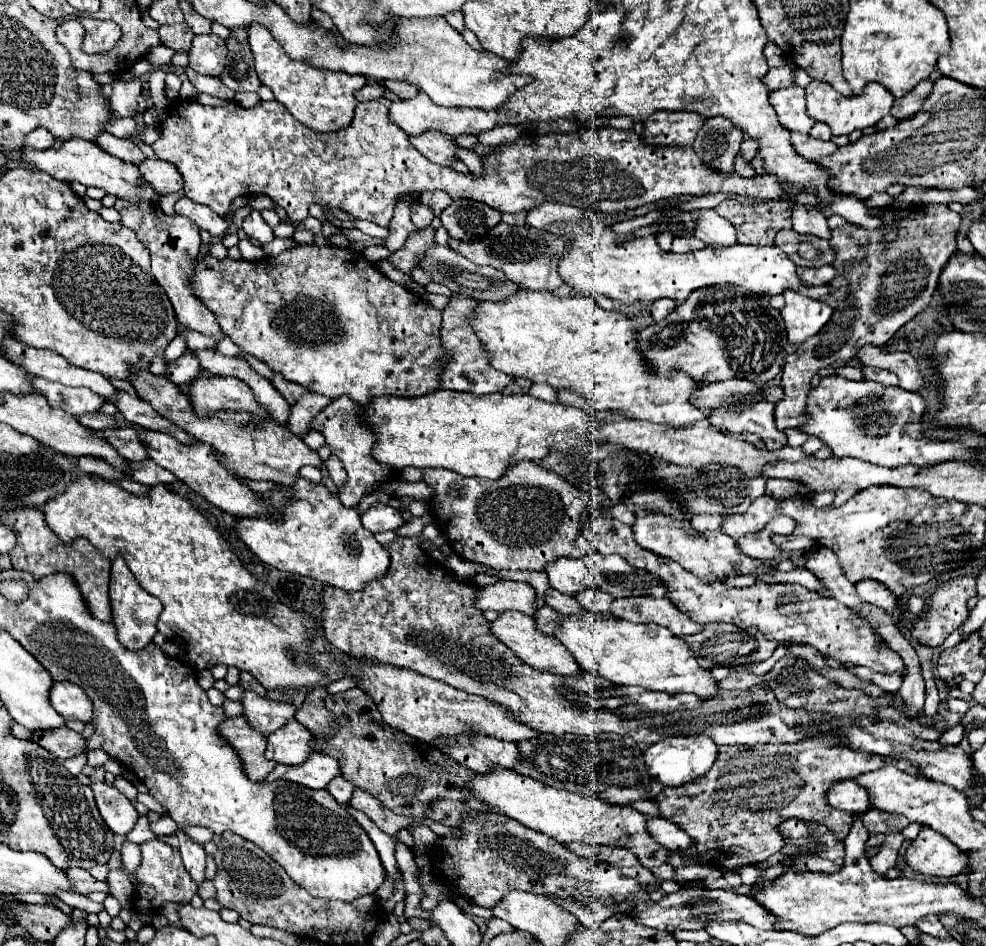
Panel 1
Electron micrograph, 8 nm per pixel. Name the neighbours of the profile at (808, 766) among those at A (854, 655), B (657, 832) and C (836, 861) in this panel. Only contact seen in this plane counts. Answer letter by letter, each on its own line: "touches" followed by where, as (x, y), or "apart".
A: apart
B: touches (682, 829)
C: touches (805, 820)

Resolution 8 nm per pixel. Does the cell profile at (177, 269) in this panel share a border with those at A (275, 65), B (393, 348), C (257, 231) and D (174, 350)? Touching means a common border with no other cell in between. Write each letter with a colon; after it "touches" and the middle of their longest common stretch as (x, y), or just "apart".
A: apart
B: touches (201, 299)
C: apart
D: touches (185, 326)

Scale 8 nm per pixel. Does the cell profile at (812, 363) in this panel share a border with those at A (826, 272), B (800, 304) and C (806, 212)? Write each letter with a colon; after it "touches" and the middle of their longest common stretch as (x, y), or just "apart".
A: touches (835, 273)
B: touches (817, 332)
C: touches (828, 227)

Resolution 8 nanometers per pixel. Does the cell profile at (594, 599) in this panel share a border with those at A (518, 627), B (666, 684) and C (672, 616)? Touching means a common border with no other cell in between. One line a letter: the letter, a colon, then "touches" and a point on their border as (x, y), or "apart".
A: apart
B: touches (597, 611)
C: touches (609, 605)

